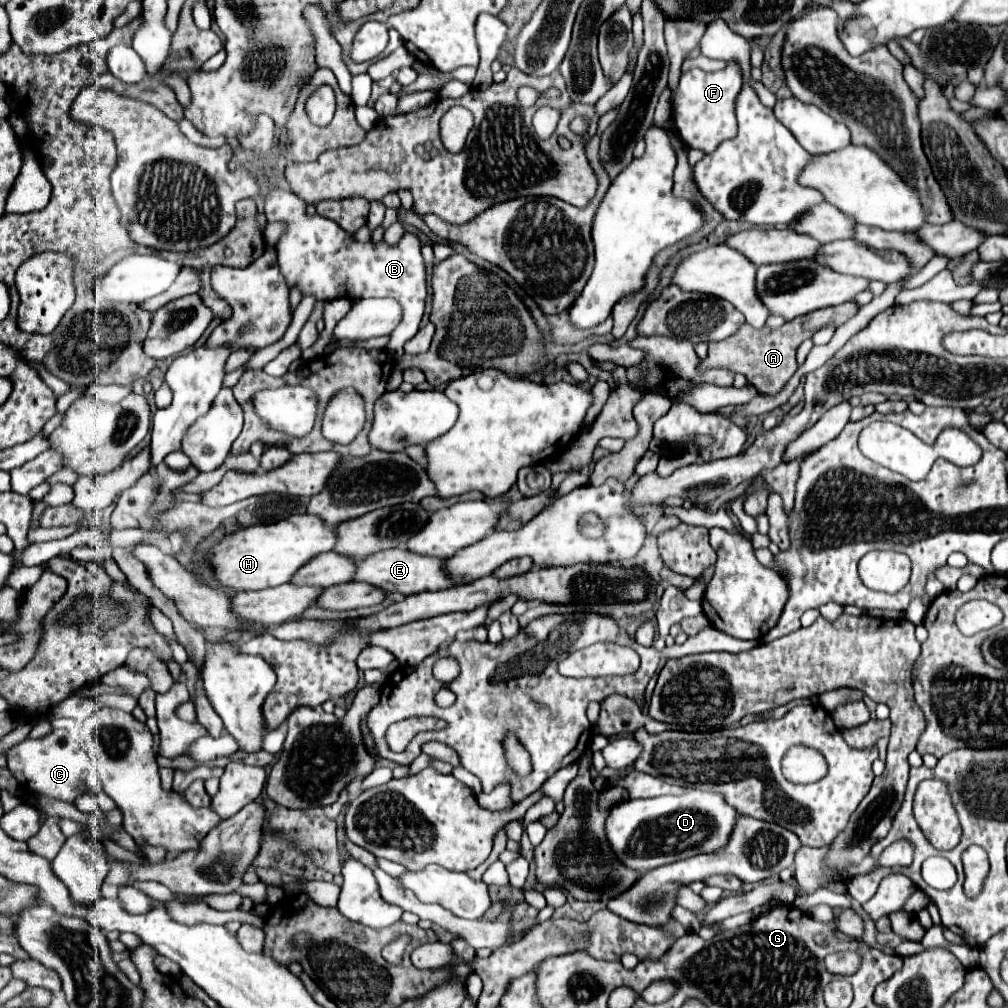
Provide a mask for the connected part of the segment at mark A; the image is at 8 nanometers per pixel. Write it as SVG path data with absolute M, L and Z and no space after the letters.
M847 302L841 306L821 308L821 310L805 314L805 316L793 318L775 330L771 330L769 326L763 326L761 330L751 330L751 326L745 322L733 336L729 336L723 342L717 342L715 344L717 352L711 356L711 360L703 360L701 366L705 366L705 368L729 368L733 372L741 372L747 376L749 386L753 386L757 390L757 394L777 396L797 370L795 352L797 352L799 344L805 338L811 338L827 322L827 318L837 320L839 316L845 316L845 320L847 320L849 316L853 316L853 312L857 312L855 302Z

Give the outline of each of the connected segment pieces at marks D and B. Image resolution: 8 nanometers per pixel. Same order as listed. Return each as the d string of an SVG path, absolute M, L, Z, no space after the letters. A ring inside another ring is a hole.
M689 788L679 796L657 796L615 804L607 818L607 838L625 866L637 872L673 864L697 854L713 854L729 844L739 812L721 794Z
M269 188L265 200L265 216L267 220L285 220L289 226L277 242L279 268L289 286L299 284L303 294L313 294L317 300L361 300L389 296L401 302L403 320L389 336L389 344L385 348L393 358L401 358L403 346L417 334L425 310L427 280L419 238L415 234L403 234L399 244L393 248L385 242L379 242L377 246L371 242L355 242L353 234L345 232L337 222L319 214L307 216L305 202L293 192L279 188Z

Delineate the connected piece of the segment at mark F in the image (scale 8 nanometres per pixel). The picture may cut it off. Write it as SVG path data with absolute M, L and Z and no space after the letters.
M733 58L723 70L705 72L701 68L691 68L683 72L681 82L673 94L673 130L685 140L689 148L699 148L705 154L713 152L723 140L729 140L737 134L735 120L735 96L741 90L741 68Z

